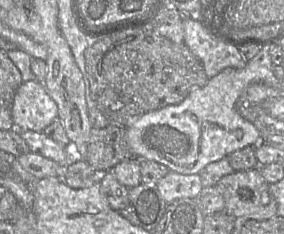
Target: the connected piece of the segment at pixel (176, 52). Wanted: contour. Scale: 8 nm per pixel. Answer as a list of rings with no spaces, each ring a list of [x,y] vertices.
[[[152,23],[91,40],[85,63],[92,99],[110,124],[126,126],[139,116],[181,103],[209,78],[200,60],[185,44],[177,44],[157,34]]]

